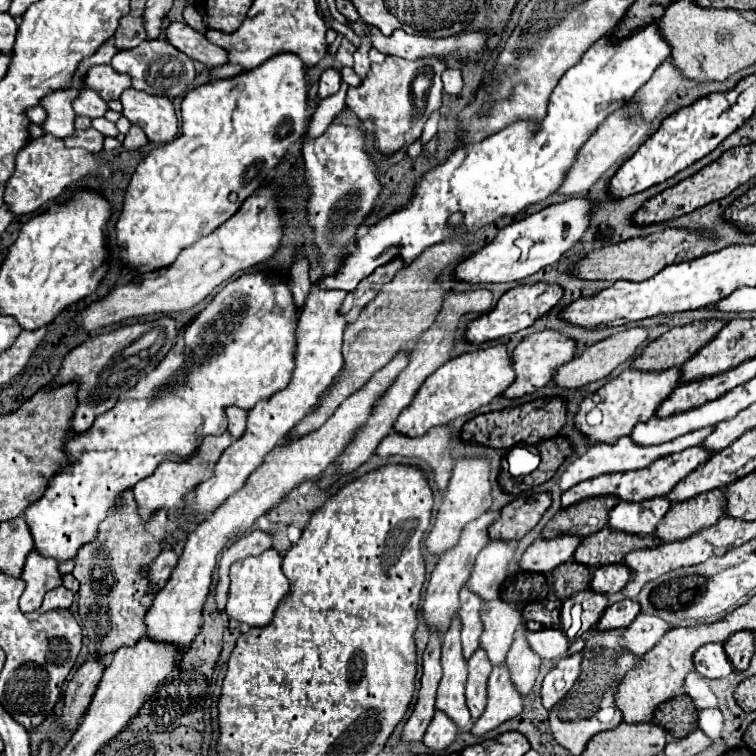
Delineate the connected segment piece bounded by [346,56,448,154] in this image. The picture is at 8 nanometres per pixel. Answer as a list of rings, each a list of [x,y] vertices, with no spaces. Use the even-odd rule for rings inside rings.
[[[386,56],[382,64],[372,64],[368,78],[360,86],[348,88],[346,106],[352,108],[360,120],[366,120],[366,118],[376,120],[376,146],[380,148],[380,152],[384,154],[396,152],[404,144],[412,144],[416,138],[420,138],[426,118],[430,116],[430,112],[440,108],[440,102],[442,102],[440,76],[446,68],[448,68],[446,60],[440,60],[438,56],[436,58],[424,56],[414,62],[396,58],[396,56]],[[418,74],[430,76],[430,88],[424,92],[424,98],[420,102],[416,102],[416,96],[414,96],[414,80]]]

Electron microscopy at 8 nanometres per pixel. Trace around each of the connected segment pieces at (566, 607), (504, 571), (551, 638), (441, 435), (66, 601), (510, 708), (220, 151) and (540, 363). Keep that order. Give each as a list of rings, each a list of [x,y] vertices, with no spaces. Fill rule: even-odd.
[[[584,590],[584,592],[576,592],[576,596],[570,596],[564,604],[562,604],[562,618],[564,618],[564,624],[562,624],[562,630],[568,630],[568,614],[570,614],[570,608],[572,604],[580,602],[584,612],[582,612],[582,628],[580,628],[580,634],[590,630],[592,626],[596,626],[600,622],[600,616],[604,614],[606,606],[608,606],[608,596],[606,594],[600,594],[600,592],[594,592],[594,590]]]
[[[490,540],[476,556],[476,564],[466,586],[484,600],[498,598],[500,584],[507,577],[522,571],[517,562],[512,562],[516,559],[517,545],[518,540]]]
[[[538,630],[528,634],[528,642],[532,650],[544,658],[544,660],[554,660],[554,658],[564,658],[568,652],[568,638],[562,630]]]
[[[448,424],[436,426],[418,438],[410,438],[410,436],[406,438],[400,432],[390,432],[380,442],[376,452],[382,458],[398,454],[398,456],[424,460],[426,464],[430,464],[438,488],[444,490],[448,486],[454,468],[454,458],[450,454],[450,440],[452,440],[452,428]]]
[[[58,586],[58,588],[50,590],[50,592],[44,596],[44,602],[42,602],[40,610],[36,610],[36,612],[32,612],[32,614],[26,614],[26,618],[28,618],[28,620],[36,620],[36,616],[42,614],[42,612],[48,612],[48,610],[54,610],[54,608],[70,608],[72,600],[74,600],[74,594],[72,594],[68,588]]]
[[[506,664],[494,666],[488,680],[488,704],[484,714],[472,726],[472,734],[476,736],[486,734],[500,726],[502,722],[518,716],[522,712],[522,704],[524,698],[520,698],[520,692],[516,692],[508,666]]]
[[[280,52],[254,70],[190,90],[182,100],[180,136],[154,148],[136,168],[128,184],[124,210],[116,224],[122,262],[136,268],[138,274],[164,268],[176,260],[180,250],[226,222],[240,204],[264,184],[266,176],[286,156],[288,148],[302,140],[312,118],[310,110],[306,68],[300,56],[292,52]]]
[[[542,330],[542,332],[534,332],[530,336],[526,336],[516,348],[514,348],[514,372],[516,372],[516,380],[514,384],[504,392],[506,398],[520,398],[524,394],[530,394],[542,386],[546,386],[552,380],[552,372],[556,372],[556,368],[568,364],[568,360],[574,358],[576,354],[576,340],[564,336],[558,330]]]

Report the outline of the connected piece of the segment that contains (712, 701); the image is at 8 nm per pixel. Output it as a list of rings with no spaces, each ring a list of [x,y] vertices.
[[[692,672],[686,676],[686,694],[692,696],[692,700],[698,708],[716,708],[718,706],[718,698],[706,684],[704,676],[700,676],[698,672]]]

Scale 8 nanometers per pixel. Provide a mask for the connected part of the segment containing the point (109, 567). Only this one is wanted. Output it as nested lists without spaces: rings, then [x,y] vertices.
[[[124,490],[118,502],[110,508],[106,520],[100,522],[96,540],[80,548],[72,576],[80,582],[80,618],[86,636],[106,640],[96,642],[96,652],[106,656],[116,652],[120,646],[134,644],[146,634],[146,608],[142,606],[142,596],[148,590],[148,580],[140,574],[140,568],[150,564],[164,550],[166,528],[168,514],[164,508],[144,522],[138,514],[132,490]]]

